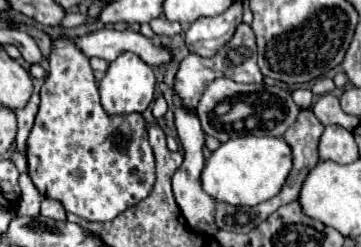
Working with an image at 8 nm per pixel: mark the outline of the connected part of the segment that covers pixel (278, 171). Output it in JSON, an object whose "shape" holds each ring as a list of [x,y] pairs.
{"shape":[[[234,137],[222,143],[206,161],[202,171],[202,187],[216,201],[230,205],[258,205],[280,193],[292,169],[292,151],[278,137]]]}

